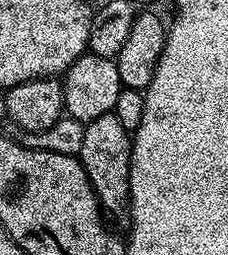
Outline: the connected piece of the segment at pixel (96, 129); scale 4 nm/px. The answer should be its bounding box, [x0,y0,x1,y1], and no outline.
[79,111,132,222]

